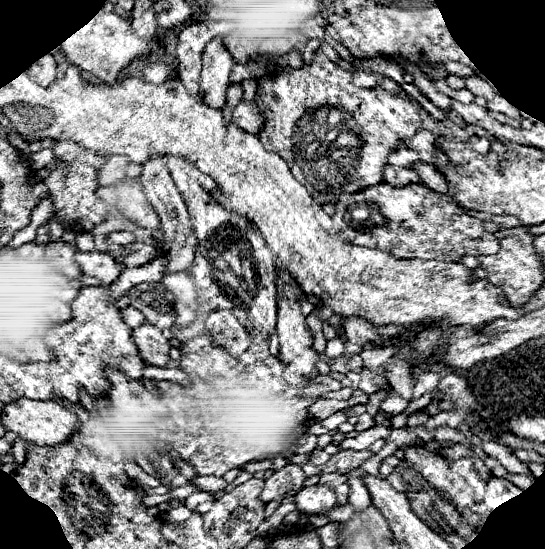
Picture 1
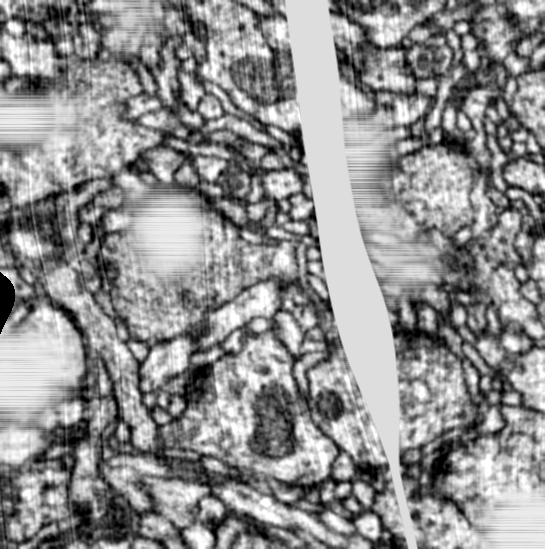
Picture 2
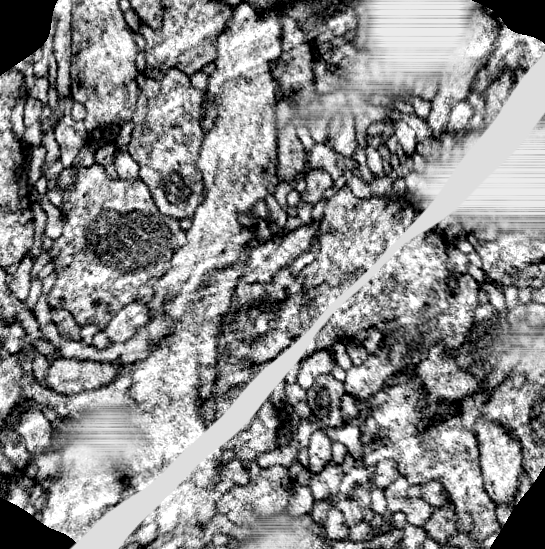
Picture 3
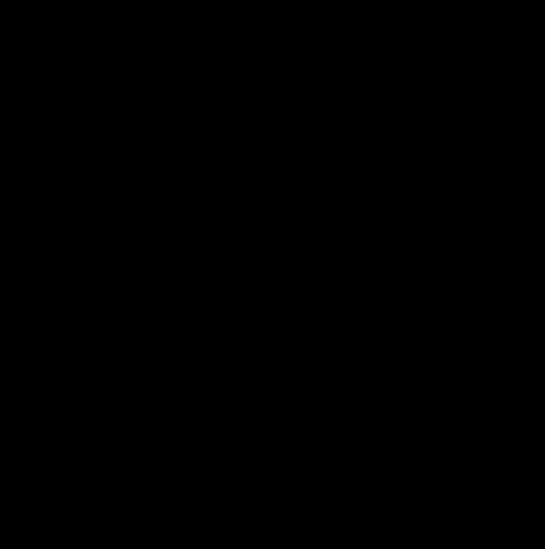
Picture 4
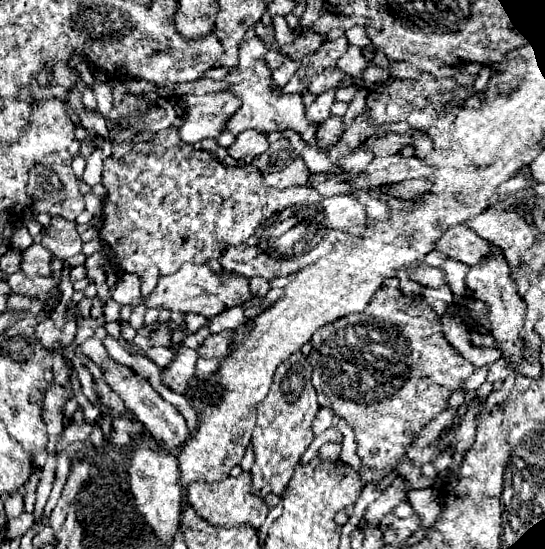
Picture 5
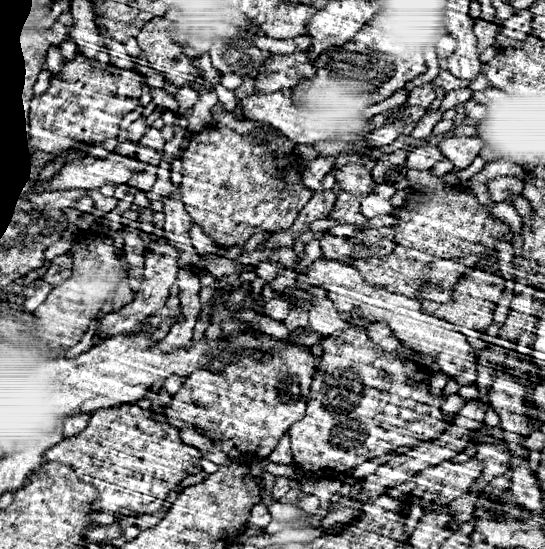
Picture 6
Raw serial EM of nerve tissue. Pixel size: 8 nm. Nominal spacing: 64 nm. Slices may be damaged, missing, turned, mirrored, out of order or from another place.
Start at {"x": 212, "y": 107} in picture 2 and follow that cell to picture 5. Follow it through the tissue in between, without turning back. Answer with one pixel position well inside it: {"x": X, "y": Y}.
{"x": 287, "y": 70}

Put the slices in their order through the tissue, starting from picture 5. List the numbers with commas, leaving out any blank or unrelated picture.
5, 1, 3, 6, 2

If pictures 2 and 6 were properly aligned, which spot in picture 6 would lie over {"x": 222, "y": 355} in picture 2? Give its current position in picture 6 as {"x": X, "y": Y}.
{"x": 392, "y": 342}

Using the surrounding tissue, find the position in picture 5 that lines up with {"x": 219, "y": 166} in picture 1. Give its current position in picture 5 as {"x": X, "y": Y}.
{"x": 376, "y": 229}

